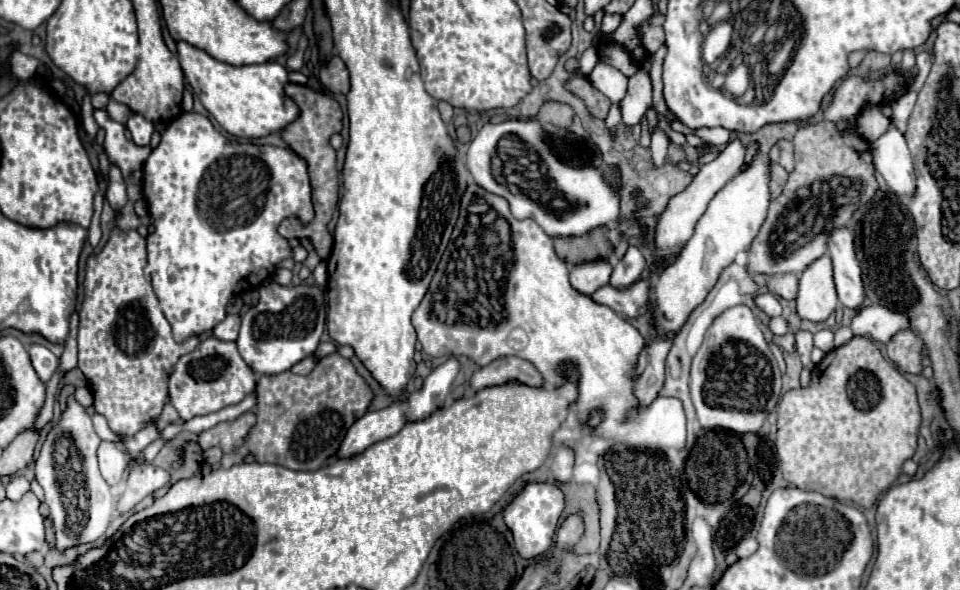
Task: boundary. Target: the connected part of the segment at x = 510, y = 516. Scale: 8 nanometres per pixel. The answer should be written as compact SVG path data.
M527 483L521 493L503 509L503 521L511 529L519 555L531 555L531 551L549 551L555 543L559 517L563 513L565 497L555 483Z

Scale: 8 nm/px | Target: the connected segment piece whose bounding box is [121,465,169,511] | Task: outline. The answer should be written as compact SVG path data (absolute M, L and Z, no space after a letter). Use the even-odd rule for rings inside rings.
M133 465L127 481L127 491L121 499L121 511L131 509L135 503L139 503L147 493L153 493L155 489L169 483L169 473L151 465Z

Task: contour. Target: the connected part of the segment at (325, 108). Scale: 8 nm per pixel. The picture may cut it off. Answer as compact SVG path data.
M289 83L285 87L285 93L297 101L297 105L301 107L301 115L297 121L293 121L285 131L283 131L283 139L285 143L307 161L307 171L309 171L309 181L311 181L311 197L313 197L313 207L315 207L315 217L311 223L301 225L301 221L297 217L287 217L281 225L279 225L279 233L287 239L303 239L309 237L319 253L321 259L327 259L333 247L333 237L327 233L327 223L333 217L333 211L337 207L337 199L339 199L339 177L337 177L337 165L335 165L335 149L331 147L329 139L333 133L339 133L343 123L343 113L339 103L323 93L317 93L305 85L295 85Z

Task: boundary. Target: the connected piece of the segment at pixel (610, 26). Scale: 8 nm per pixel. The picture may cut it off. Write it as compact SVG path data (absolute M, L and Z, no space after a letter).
M605 13L605 17L603 17L603 25L601 25L601 35L607 35L607 33L611 33L611 31L615 31L615 27L621 23L621 15L617 15L617 13Z

